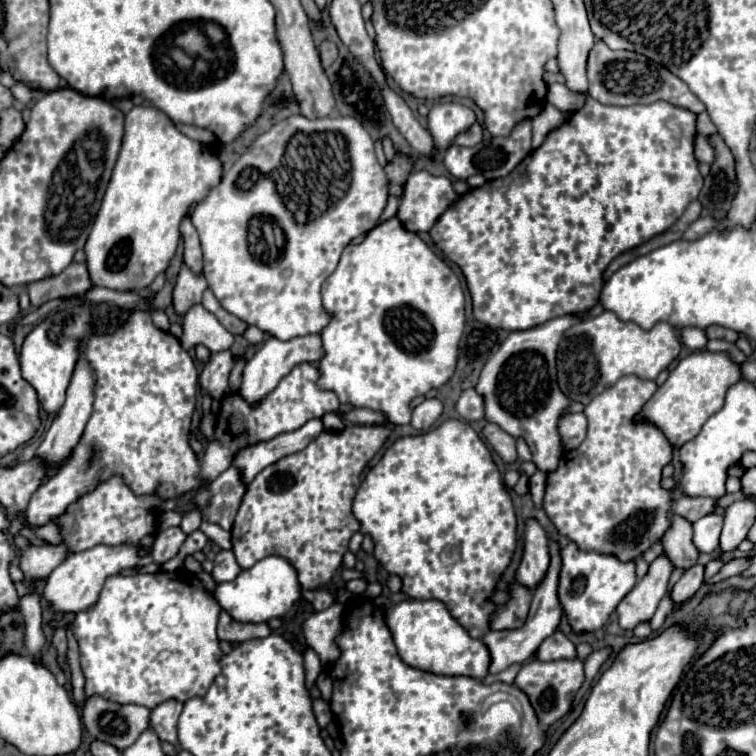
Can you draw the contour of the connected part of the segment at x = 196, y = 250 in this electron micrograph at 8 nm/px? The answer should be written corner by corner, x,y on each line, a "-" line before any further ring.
186,214
180,222
180,232
184,238
184,262
188,268
194,272
202,272
202,250
200,250
200,240
198,232
190,222
190,216

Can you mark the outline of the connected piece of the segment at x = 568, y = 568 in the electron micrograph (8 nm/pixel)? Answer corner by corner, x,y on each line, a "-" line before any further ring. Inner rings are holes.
574,542
562,548
562,572
560,572
560,602
564,614
574,632
592,632
604,626
610,614
616,610
620,600
636,584
636,562
622,562
616,556
580,550

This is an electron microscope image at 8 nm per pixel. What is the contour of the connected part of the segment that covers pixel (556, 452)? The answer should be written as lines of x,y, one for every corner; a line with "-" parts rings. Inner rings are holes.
560,316
560,318
552,318
530,330
510,332
508,338
502,342
500,350
484,364
478,384
476,384
478,394
482,394
484,402
486,402
486,420
498,424
504,432
512,434
514,438
522,436
532,452
532,462
544,474
552,472
558,466
558,460
562,454
558,420
570,406
570,400
562,394
562,390
556,384
556,348
558,348
558,342
560,342
564,330
568,330
570,326
574,326
580,320
582,318
578,318
578,316

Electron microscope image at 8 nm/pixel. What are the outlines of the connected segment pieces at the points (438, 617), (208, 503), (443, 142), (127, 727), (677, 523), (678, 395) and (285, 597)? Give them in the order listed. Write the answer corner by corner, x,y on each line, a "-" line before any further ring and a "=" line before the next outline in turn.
404,600
392,604
386,610
386,622
392,632
400,658
418,670
444,676
472,676
482,680
488,674
490,652
486,644
472,638
464,626
460,626
446,606
438,600
=
232,464
216,480
212,480
206,488
192,496
190,506
202,512
202,520
218,524
224,530
230,530
234,516
242,504
244,492
246,482
242,480
242,472
=
436,102
426,116
428,132
434,140
434,150
444,152
446,148
450,148
454,144
454,138
466,128
470,128
470,124
474,122
476,114
464,104
=
90,696
82,708
82,722
84,722
84,728
88,730
88,734
96,740
112,744
118,750
124,750
138,740
138,736
148,728
148,718
150,718
150,710
146,706
138,706
138,704
122,706
122,704
110,702
102,696
=
672,516
670,528
662,534
662,546
674,568
687,570
697,563
699,552
692,544
692,524
682,516
=
694,352
678,362
678,366
670,372
668,380
656,390
656,394
644,404
636,422
648,422
662,430
672,448
680,448
688,440
692,440
702,424
718,412
724,404
724,394
730,384
740,380
740,366
730,360
726,352
=
266,556
252,568
242,570
234,582
224,582
216,586
214,598
218,604
238,622
268,622
270,618
284,616
296,600
302,596
302,586
298,584
296,568
282,556

